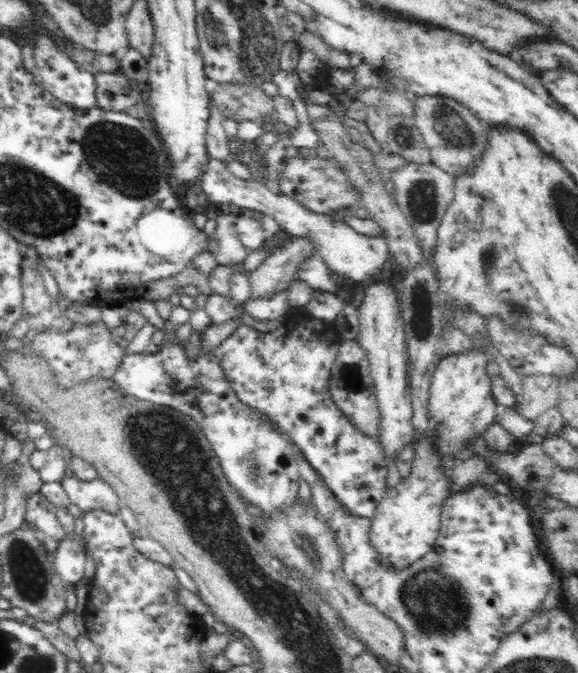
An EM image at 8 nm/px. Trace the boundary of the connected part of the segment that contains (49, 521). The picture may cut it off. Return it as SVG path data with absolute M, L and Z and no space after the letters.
M40 492L30 493L25 498L25 521L45 533L55 543L62 540L64 532L56 517L56 506Z

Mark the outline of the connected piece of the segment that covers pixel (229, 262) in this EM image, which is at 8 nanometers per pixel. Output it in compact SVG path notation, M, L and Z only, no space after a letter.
M214 211L212 216L216 221L216 228L211 236L212 247L208 252L216 258L220 266L232 266L244 262L250 251L244 247L236 233L234 214Z

